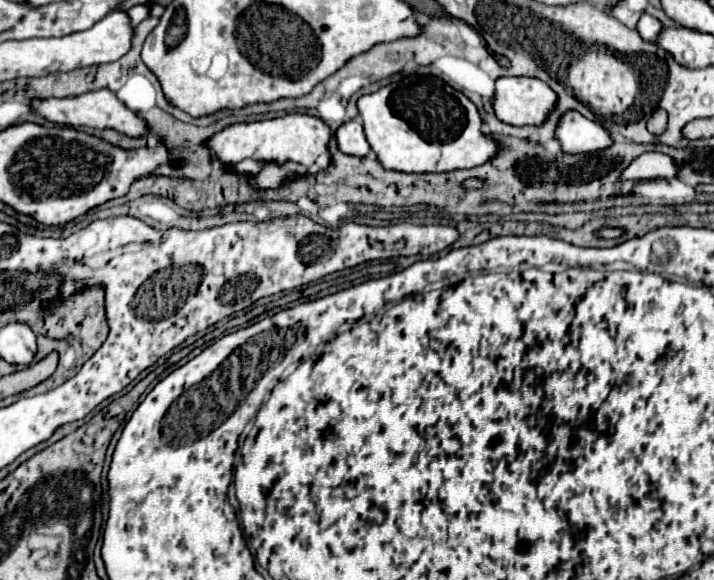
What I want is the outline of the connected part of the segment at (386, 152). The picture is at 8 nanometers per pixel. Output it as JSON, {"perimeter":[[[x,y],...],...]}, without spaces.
{"perimeter":[[[438,77],[398,81],[356,101],[366,139],[384,169],[404,173],[442,173],[470,169],[498,153],[498,143],[480,131],[476,105]]]}

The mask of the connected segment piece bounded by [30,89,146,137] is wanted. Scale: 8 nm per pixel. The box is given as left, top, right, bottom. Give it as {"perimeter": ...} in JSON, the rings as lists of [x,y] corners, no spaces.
{"perimeter":[[[96,89],[96,91],[88,91],[82,95],[74,95],[74,97],[62,97],[62,99],[58,99],[58,97],[32,99],[30,107],[34,113],[38,113],[40,117],[44,117],[52,123],[62,123],[62,125],[72,125],[72,127],[116,129],[128,137],[146,135],[146,123],[134,111],[130,111],[122,101],[118,101],[118,97],[108,89]]]}

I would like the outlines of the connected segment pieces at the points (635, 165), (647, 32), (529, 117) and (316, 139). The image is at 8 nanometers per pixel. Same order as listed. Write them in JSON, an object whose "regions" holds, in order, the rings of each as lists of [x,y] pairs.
{"regions":[[[[644,153],[630,163],[622,173],[622,181],[626,179],[672,179],[676,175],[676,163],[662,153]]],[[[642,13],[642,17],[640,17],[638,23],[636,23],[636,31],[640,33],[642,39],[656,39],[656,35],[658,35],[660,29],[662,29],[660,21],[654,19],[654,17],[648,15],[648,13]]],[[[498,77],[492,109],[508,125],[540,125],[556,103],[556,93],[540,79]]],[[[290,113],[278,119],[266,119],[266,121],[252,121],[252,123],[234,123],[224,127],[222,131],[214,133],[210,139],[204,141],[204,145],[214,151],[216,159],[220,159],[226,165],[236,165],[244,159],[252,159],[258,163],[294,163],[300,167],[310,167],[322,153],[328,151],[328,139],[330,129],[328,125],[312,115],[306,113]]]]}

